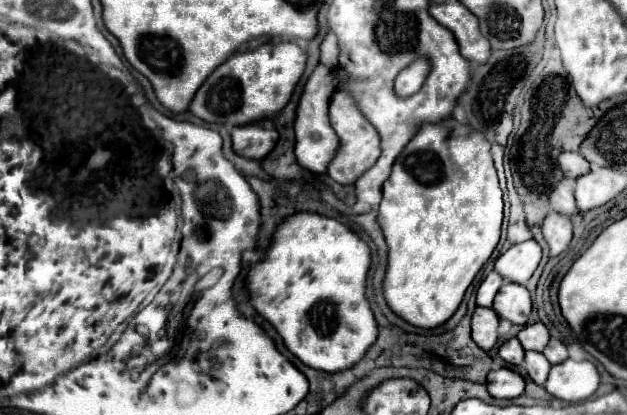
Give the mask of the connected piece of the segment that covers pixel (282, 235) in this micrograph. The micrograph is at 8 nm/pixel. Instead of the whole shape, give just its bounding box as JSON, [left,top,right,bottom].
[246,213,378,373]

